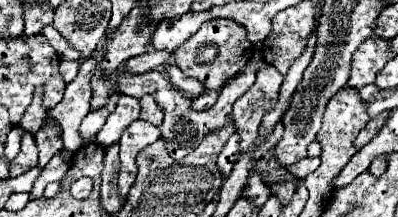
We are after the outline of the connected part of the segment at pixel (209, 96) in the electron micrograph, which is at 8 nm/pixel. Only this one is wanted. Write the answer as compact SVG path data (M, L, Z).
M206 91L204 95L198 95L192 99L192 109L196 109L196 111L210 109L216 103L216 99L218 99L216 91Z

